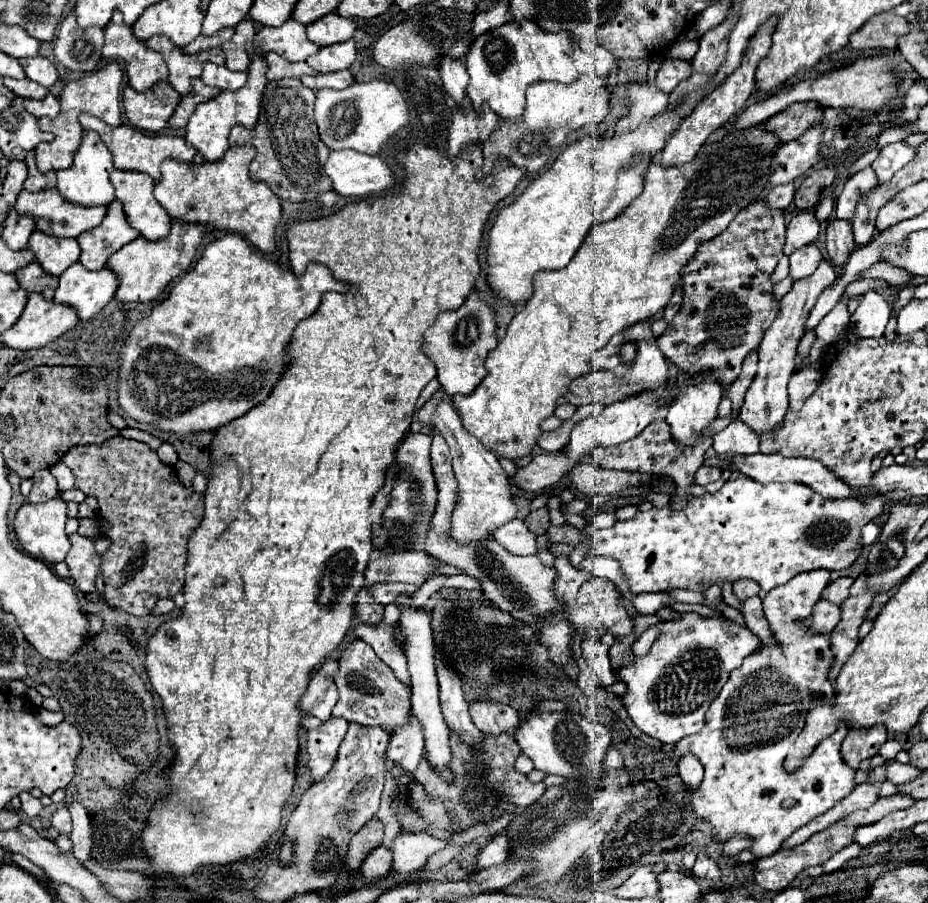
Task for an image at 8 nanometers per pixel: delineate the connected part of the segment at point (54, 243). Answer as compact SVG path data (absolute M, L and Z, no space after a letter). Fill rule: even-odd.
M33 233L29 239L29 249L43 267L45 273L59 277L67 267L79 259L79 245L75 239L57 239Z

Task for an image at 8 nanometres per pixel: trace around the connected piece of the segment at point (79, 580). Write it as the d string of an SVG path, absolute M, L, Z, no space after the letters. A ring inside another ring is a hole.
M77 533L69 535L69 541L71 541L71 551L65 563L69 565L75 587L81 593L93 593L101 569L101 557L95 551L95 541Z

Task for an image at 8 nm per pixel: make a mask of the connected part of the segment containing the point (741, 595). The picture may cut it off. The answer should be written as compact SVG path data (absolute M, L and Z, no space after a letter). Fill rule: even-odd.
M737 581L737 585L733 585L733 593L739 601L745 601L745 599L757 595L759 587L753 585L753 581Z

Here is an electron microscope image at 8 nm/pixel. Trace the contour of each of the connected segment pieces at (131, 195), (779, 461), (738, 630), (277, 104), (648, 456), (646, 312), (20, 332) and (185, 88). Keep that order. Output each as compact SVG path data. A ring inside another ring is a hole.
M113 171L111 183L117 199L123 203L127 223L147 241L165 239L171 231L169 215L153 197L155 181L139 171Z
M757 453L757 455L731 455L727 457L731 463L733 463L733 469L741 471L743 475L755 479L757 483L761 485L767 485L767 483L785 483L785 481L797 481L797 483L803 483L807 487L811 487L815 493L819 493L823 499L851 499L855 497L853 495L853 489L841 481L831 469L827 469L821 461L815 461L815 459L803 459L803 457L781 457L781 455L763 455L763 453Z
M685 613L679 621L667 621L651 651L645 657L637 657L633 663L619 669L619 677L627 683L627 693L621 699L629 717L645 735L659 739L661 743L675 743L685 735L697 733L703 727L705 711L719 695L723 683L727 683L729 673L737 669L745 657L753 655L761 647L759 643L759 637L753 637L747 627L739 627L723 617L701 617L699 613Z
M299 79L269 81L263 93L261 115L255 129L247 131L243 127L233 127L229 135L231 147L253 145L257 155L249 165L251 181L267 183L273 193L283 201L293 203L315 203L317 197L333 189L333 183L323 173L323 165L329 157L329 149L323 145L317 133L317 123L313 117L315 93L307 89Z
M717 419L717 421L711 423L707 435L703 435L695 445L685 447L685 445L673 441L671 431L665 429L665 421L653 421L649 427L645 427L631 441L619 443L617 447L609 447L609 449L593 449L591 457L603 469L621 469L621 471L639 471L639 473L663 473L663 475L673 477L673 481L675 481L675 485L679 489L677 495L675 495L675 501L677 501L677 505L685 505L685 501L687 501L685 489L693 485L693 475L703 465L703 455L713 445L713 435L719 433L721 429L725 429L725 427L727 427L727 419Z
M753 127L735 131L721 141L705 143L695 159L689 161L689 175L687 165L661 167L651 163L645 173L643 193L617 219L595 225L567 267L537 273L533 295L509 323L507 335L485 359L487 377L473 393L451 397L451 405L459 413L465 431L477 437L487 451L495 453L495 457L517 461L531 455L543 433L541 421L553 415L557 401L565 397L569 385L577 377L589 373L593 353L603 349L613 335L635 323L649 321L663 309L669 303L675 285L679 285L683 265L693 257L697 247L725 231L735 213L761 195L761 173L769 169L769 155L777 143L781 143L777 137L761 127Z
M31 293L19 321L1 333L1 343L17 351L39 349L75 325L77 313L73 309L45 301L39 293Z
M151 37L151 41L145 43L147 49L159 53L169 67L169 83L171 87L181 93L191 93L191 79L201 77L203 73L203 61L211 61L215 65L225 65L225 57L221 49L207 49L205 53L187 57L181 49L173 47L173 43L167 37Z

